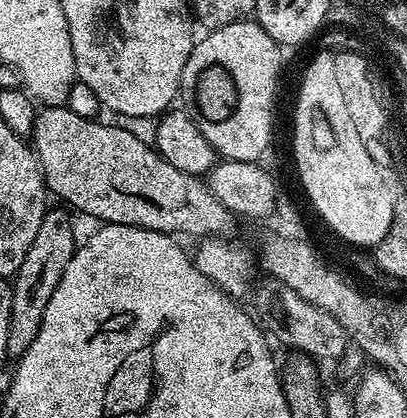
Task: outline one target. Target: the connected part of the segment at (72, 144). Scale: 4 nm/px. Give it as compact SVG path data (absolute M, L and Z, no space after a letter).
M64 104L61 106L43 106L42 109L36 113L35 126L31 130L30 137L35 138L33 141L33 149L35 156L39 160L39 166L43 169L43 178L47 181L47 189L52 195L55 194L60 198L60 203L66 204L68 207L80 210L83 214L88 214L91 218L96 218L96 223L110 224L113 226L140 226L146 230L156 230L162 234L169 234L172 236L180 236L179 234L199 234L198 236L219 236L224 233L223 230L227 226L227 218L229 219L229 212L217 200L217 196L213 196L213 192L207 187L206 181L202 177L186 174L177 168L173 168L173 164L169 164L160 156L158 150L146 146L137 140L130 132L125 132L119 127L112 124L99 122L100 120L92 120L85 116L79 116Z

